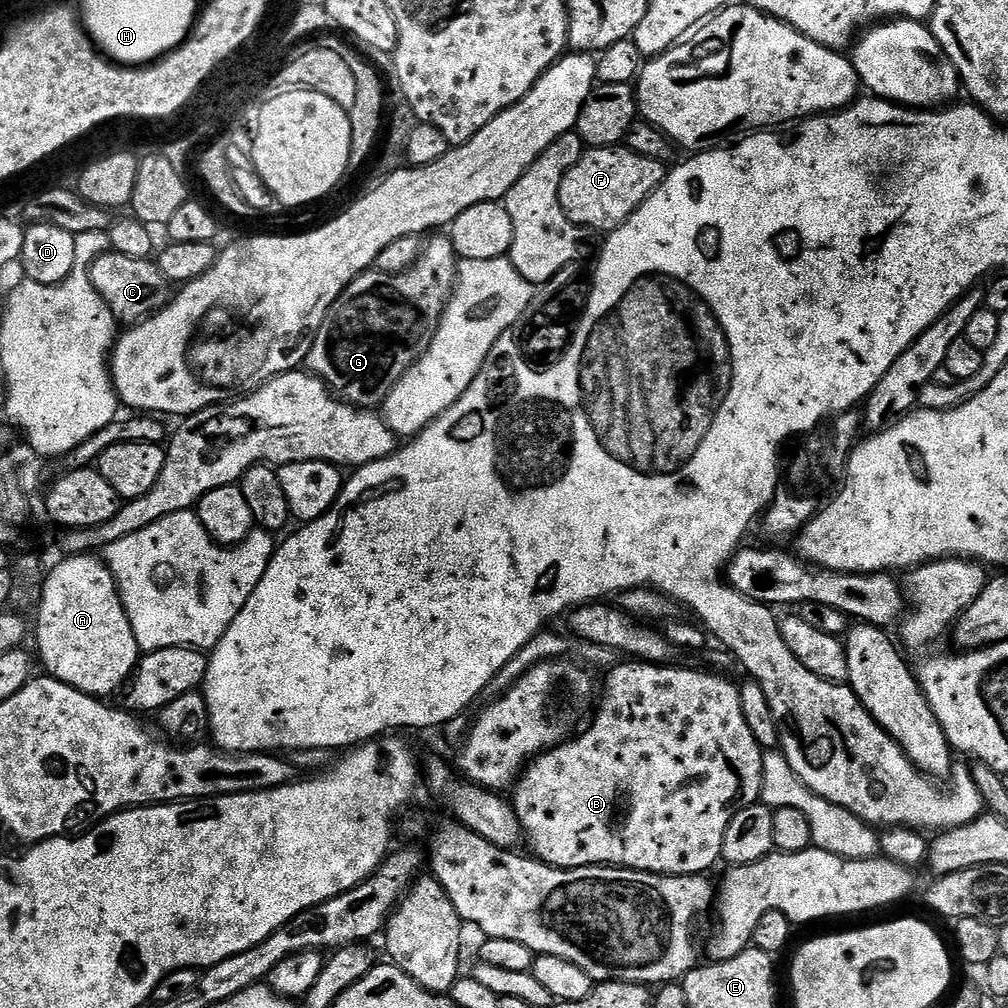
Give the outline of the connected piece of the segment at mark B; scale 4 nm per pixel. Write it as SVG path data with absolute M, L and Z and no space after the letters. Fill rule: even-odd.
M621 662L607 673L608 681L602 684L592 725L577 740L569 739L540 753L520 773L520 779L510 792L510 805L523 839L526 844L528 840L532 847L531 855L535 859L549 864L552 868L615 866L633 868L639 872L653 872L659 876L699 876L711 873L711 868L716 863L721 863L722 838L726 838L726 826L730 826L730 818L734 818L739 808L745 808L747 804L755 804L760 800L764 752L754 734L750 734L750 726L746 726L740 689L735 683L732 685L724 676L711 676L710 673L699 672L696 668L672 667L645 662Z

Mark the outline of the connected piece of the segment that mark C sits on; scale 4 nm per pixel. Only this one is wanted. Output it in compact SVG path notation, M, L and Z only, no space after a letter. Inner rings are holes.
M109 250L89 266L88 273L94 290L106 302L106 306L121 325L135 326L166 303L166 278L151 259L126 258Z

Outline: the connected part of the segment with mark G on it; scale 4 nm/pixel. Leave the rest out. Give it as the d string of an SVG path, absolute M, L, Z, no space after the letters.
M436 234L432 238L429 244L425 243L421 247L419 258L404 272L386 274L375 270L366 271L354 278L354 282L342 290L334 306L330 306L314 338L314 346L306 364L312 375L319 376L344 403L353 404L355 408L379 409L386 402L390 390L394 390L396 383L420 361L430 346L440 325L444 305L452 295L458 263L456 251L447 235Z

